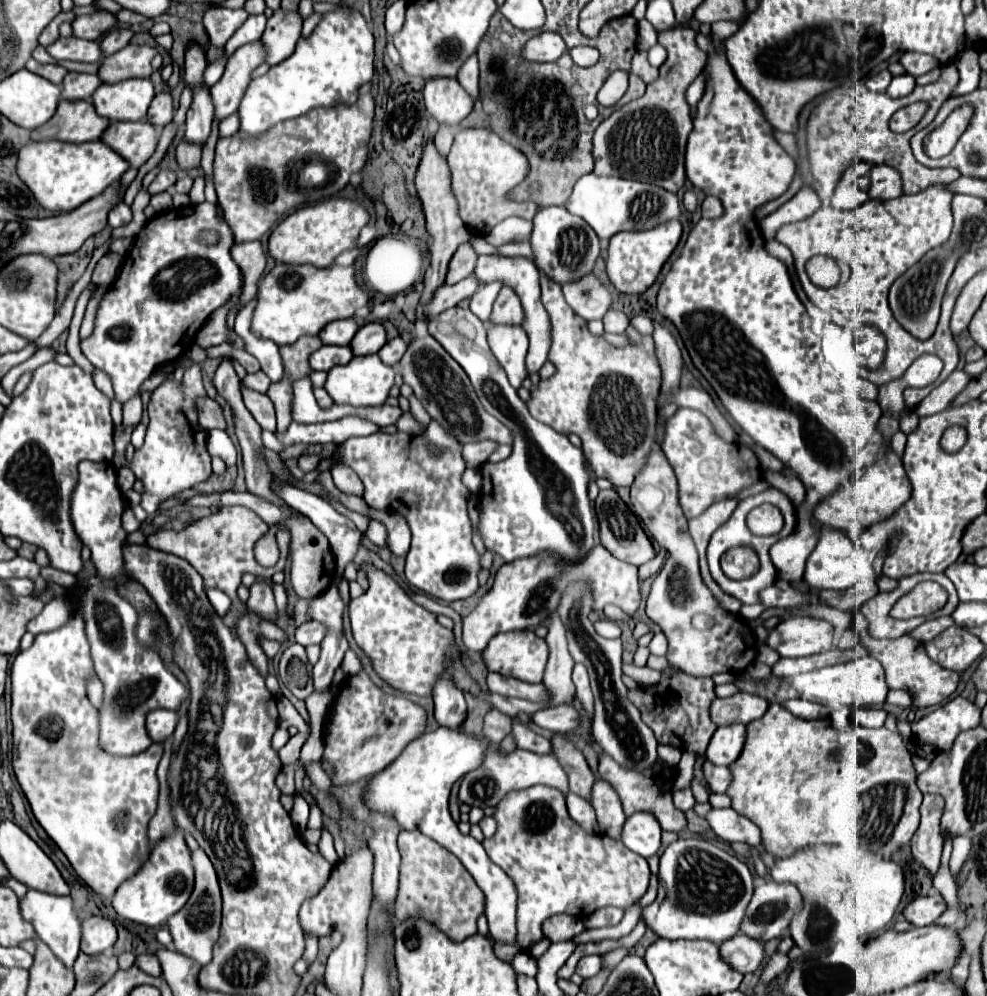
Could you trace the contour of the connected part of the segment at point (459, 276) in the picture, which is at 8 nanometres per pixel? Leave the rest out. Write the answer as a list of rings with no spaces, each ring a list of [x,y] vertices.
[[[470,242],[458,246],[454,258],[450,260],[450,268],[448,268],[448,276],[446,276],[446,284],[456,284],[460,280],[464,280],[466,276],[474,274],[474,266],[476,266],[476,250],[472,248]]]

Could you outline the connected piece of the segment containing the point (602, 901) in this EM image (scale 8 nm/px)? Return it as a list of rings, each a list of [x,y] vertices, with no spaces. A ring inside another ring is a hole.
[[[532,786],[526,790],[510,792],[502,802],[498,802],[494,810],[494,820],[498,824],[496,834],[492,838],[484,838],[482,846],[488,858],[500,866],[512,880],[518,892],[518,910],[516,910],[516,942],[504,944],[496,942],[494,952],[502,962],[512,962],[512,958],[520,952],[527,952],[531,946],[543,938],[542,924],[554,914],[572,914],[572,916],[588,916],[598,908],[616,906],[630,908],[638,902],[650,884],[650,870],[646,858],[628,850],[622,842],[616,842],[602,834],[586,834],[566,810],[566,800],[558,790],[548,786]]]

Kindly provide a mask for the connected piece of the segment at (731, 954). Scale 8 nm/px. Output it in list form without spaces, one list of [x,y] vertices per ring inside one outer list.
[[[738,934],[738,936],[722,942],[720,954],[740,974],[756,972],[766,960],[764,944],[758,942],[756,938],[748,938],[746,934]]]

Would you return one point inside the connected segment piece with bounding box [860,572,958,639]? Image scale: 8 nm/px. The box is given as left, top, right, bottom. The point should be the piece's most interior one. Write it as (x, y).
(876, 611)

